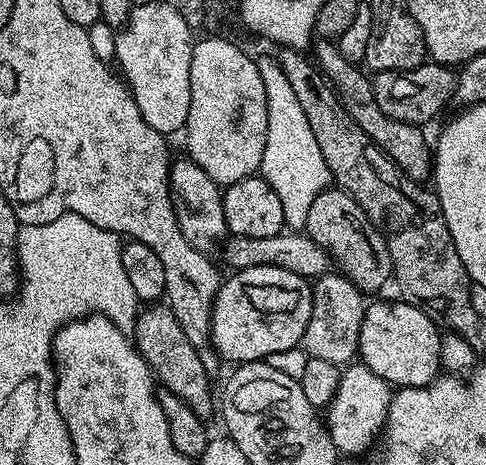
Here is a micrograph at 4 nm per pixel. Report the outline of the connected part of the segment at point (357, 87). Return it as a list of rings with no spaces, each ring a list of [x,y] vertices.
[[[320,38],[315,41],[314,49],[315,48],[315,63],[318,65],[320,71],[324,73],[328,83],[332,85],[332,91],[335,92],[336,99],[339,100],[340,105],[346,110],[346,114],[350,114],[350,118],[354,118],[354,122],[358,122],[358,126],[362,126],[364,133],[368,135],[410,179],[421,182],[427,181],[427,176],[429,179],[434,172],[434,148],[430,140],[427,140],[427,138],[420,133],[423,131],[415,124],[398,122],[394,118],[382,114],[382,110],[376,105],[369,73],[365,71],[361,65],[342,58],[339,43]]]

